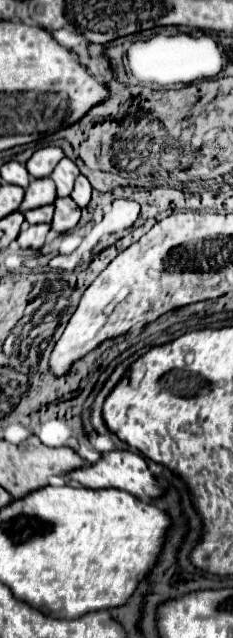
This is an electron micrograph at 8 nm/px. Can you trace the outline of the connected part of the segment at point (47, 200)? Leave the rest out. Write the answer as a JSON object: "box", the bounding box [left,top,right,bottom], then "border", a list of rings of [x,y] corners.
{"box":[20,177,56,213],"border":[[[50,177],[44,179],[32,179],[28,189],[26,189],[26,197],[20,205],[20,211],[26,213],[30,209],[36,207],[44,207],[44,205],[52,205],[56,201],[56,185]]]}

